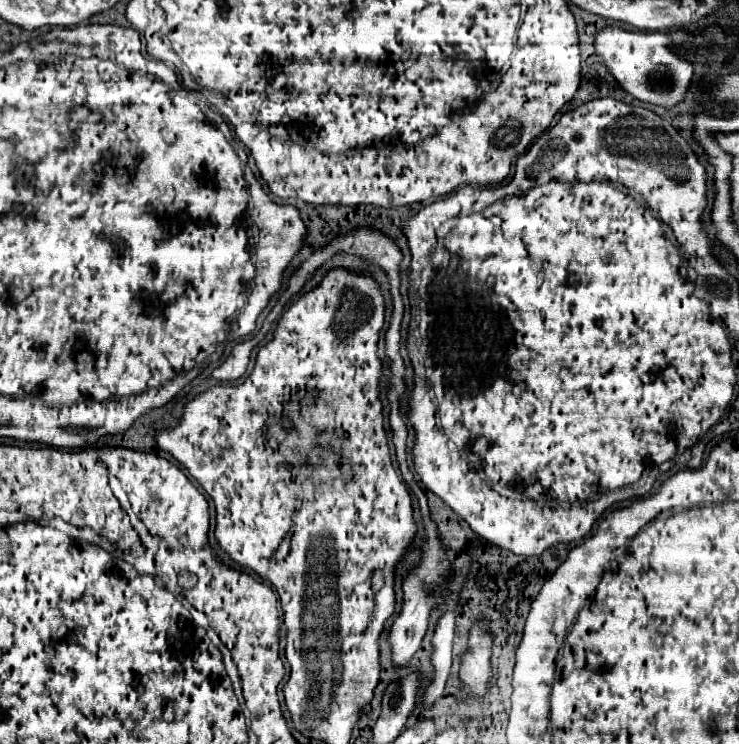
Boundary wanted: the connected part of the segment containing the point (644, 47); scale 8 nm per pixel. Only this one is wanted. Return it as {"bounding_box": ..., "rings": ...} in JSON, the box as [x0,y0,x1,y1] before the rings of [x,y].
{"bounding_box":[595,28,693,110],"rings":[[[605,28],[595,38],[595,50],[605,60],[605,66],[625,92],[629,92],[633,98],[641,102],[649,102],[669,110],[683,100],[683,94],[693,82],[691,64],[677,60],[667,52],[669,44],[683,44],[683,42],[687,42],[687,36],[683,32],[645,34],[645,32],[625,32],[623,28]]]}

